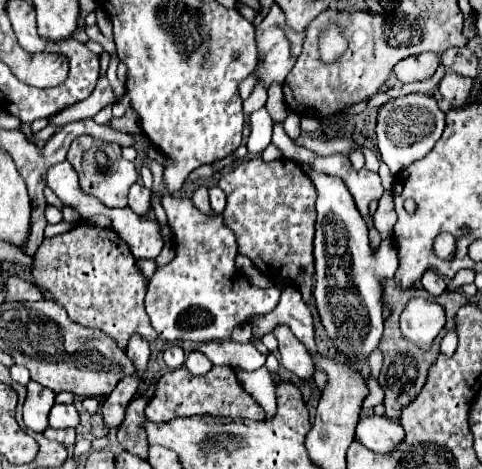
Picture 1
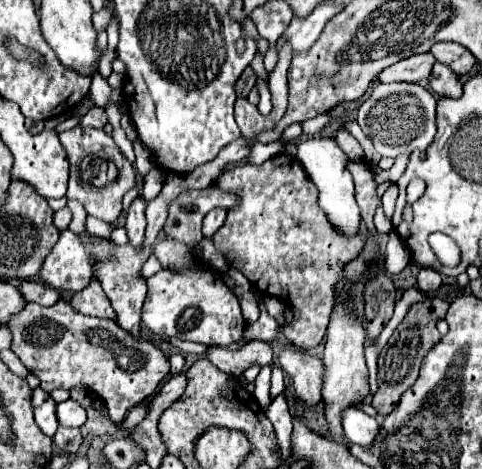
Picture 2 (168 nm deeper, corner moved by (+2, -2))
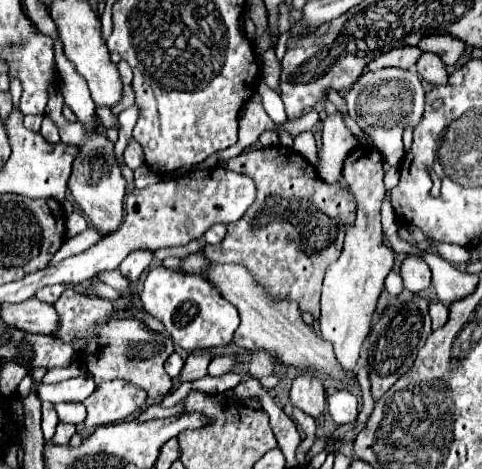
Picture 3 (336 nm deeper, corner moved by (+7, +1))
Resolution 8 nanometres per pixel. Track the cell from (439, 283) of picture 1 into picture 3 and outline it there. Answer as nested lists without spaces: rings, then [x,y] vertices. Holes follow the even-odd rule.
[[[405,256],[405,260],[401,262],[401,278],[403,278],[403,286],[407,290],[411,290],[413,294],[423,292],[429,288],[431,284],[431,270],[425,264],[423,258],[419,256]]]

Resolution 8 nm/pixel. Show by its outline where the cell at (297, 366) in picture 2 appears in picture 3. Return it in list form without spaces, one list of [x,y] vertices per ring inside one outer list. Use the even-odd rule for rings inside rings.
[[[311,372],[299,374],[293,380],[289,402],[295,408],[309,414],[311,418],[319,418],[325,412],[325,390],[323,390],[321,380]]]

